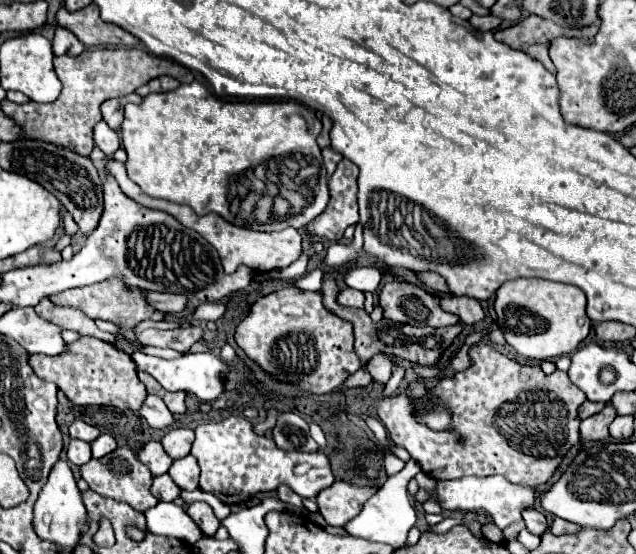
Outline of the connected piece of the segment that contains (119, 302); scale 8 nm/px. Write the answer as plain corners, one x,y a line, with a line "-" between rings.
105,280
93,286
85,286
85,288
75,288
75,290
65,290
59,294
49,296
49,300
53,300
57,306
71,306
77,308
81,312
85,312
85,316
89,316
91,320
99,318
99,320
109,320
115,322
123,328
123,336
135,336
131,330
135,324
139,324
141,320
163,320
163,312
157,312
155,308
151,308
149,304
145,304
145,298
141,296
141,292
131,292
125,288
125,284
121,280

